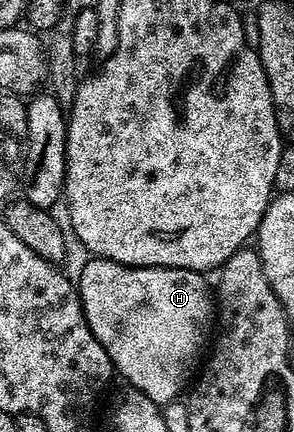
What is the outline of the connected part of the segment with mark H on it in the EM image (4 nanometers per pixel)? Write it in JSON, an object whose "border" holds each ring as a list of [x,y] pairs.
{"border":[[[95,257],[89,261],[78,280],[78,292],[93,335],[102,342],[117,372],[125,375],[133,390],[146,394],[156,404],[166,405],[193,384],[198,375],[195,371],[201,368],[200,359],[208,343],[208,332],[212,325],[214,329],[214,318],[218,313],[213,286],[211,289],[207,285],[203,274],[188,269],[138,269]]]}

